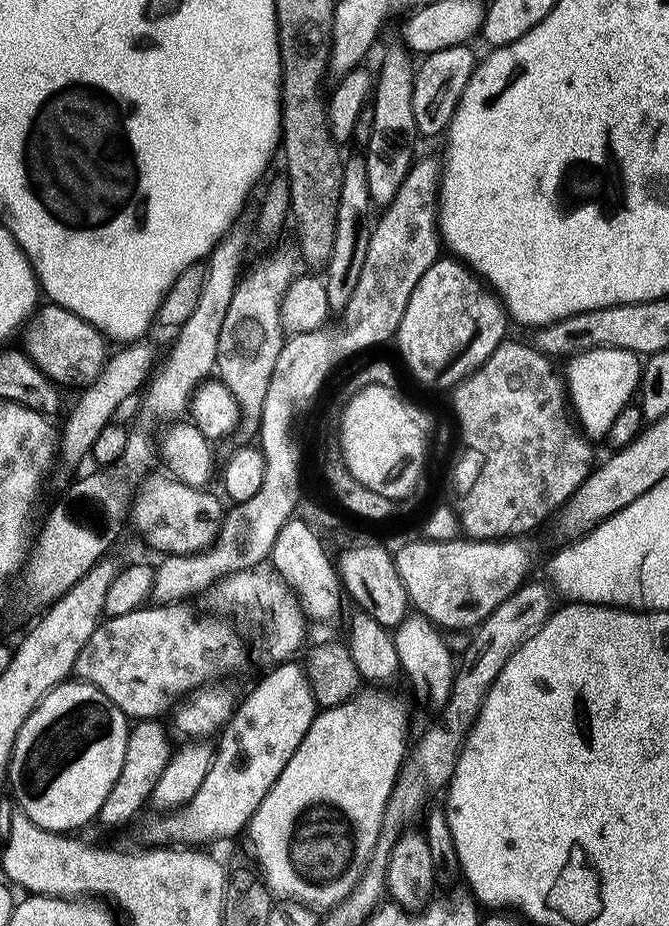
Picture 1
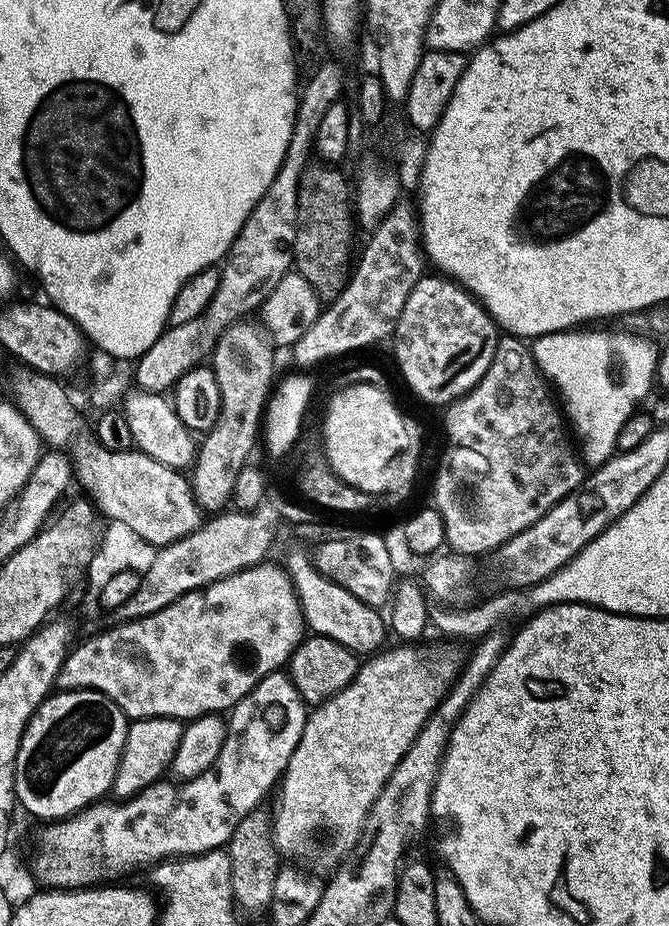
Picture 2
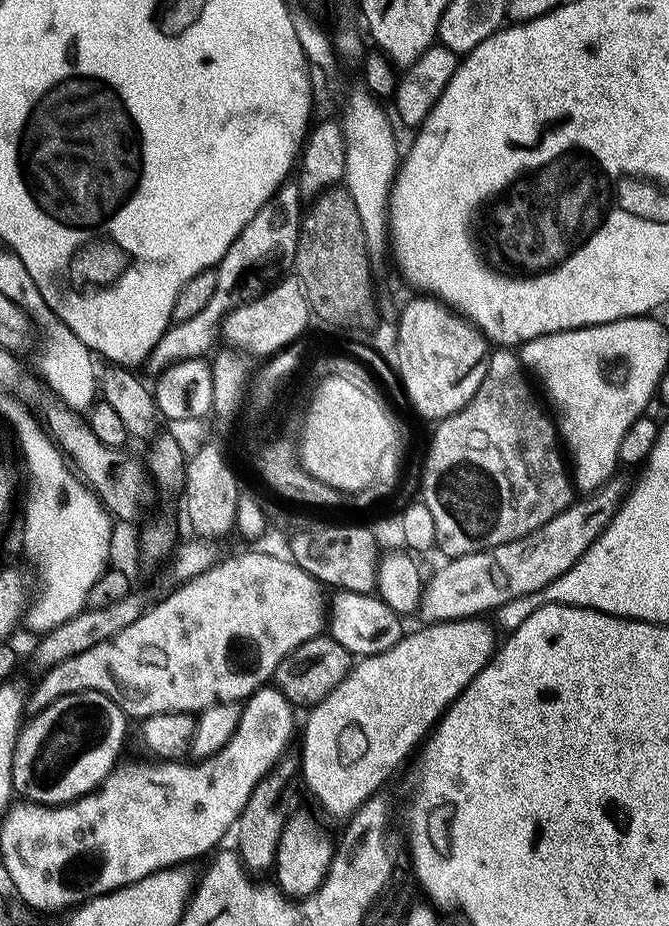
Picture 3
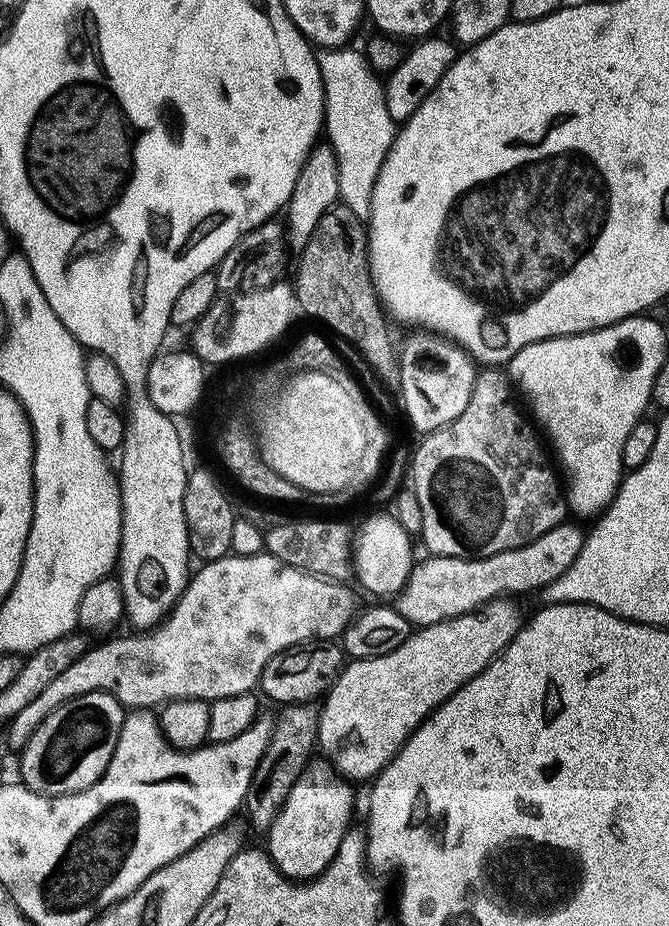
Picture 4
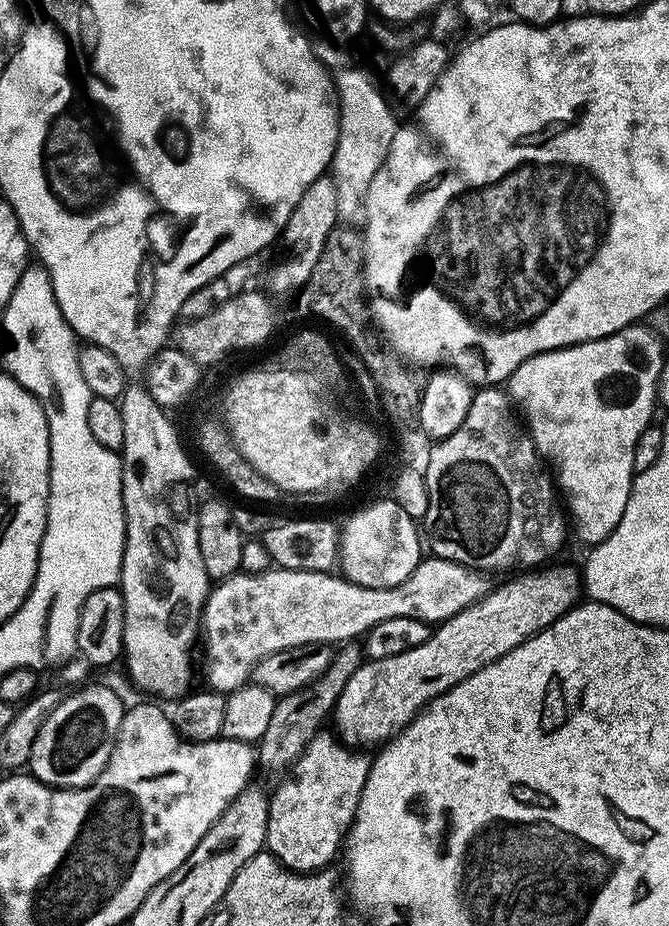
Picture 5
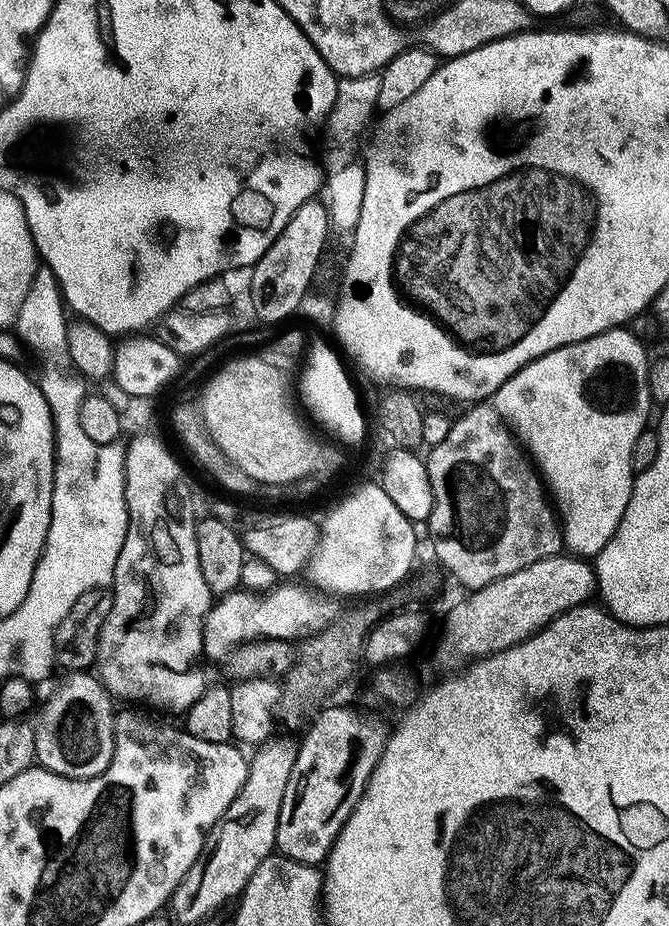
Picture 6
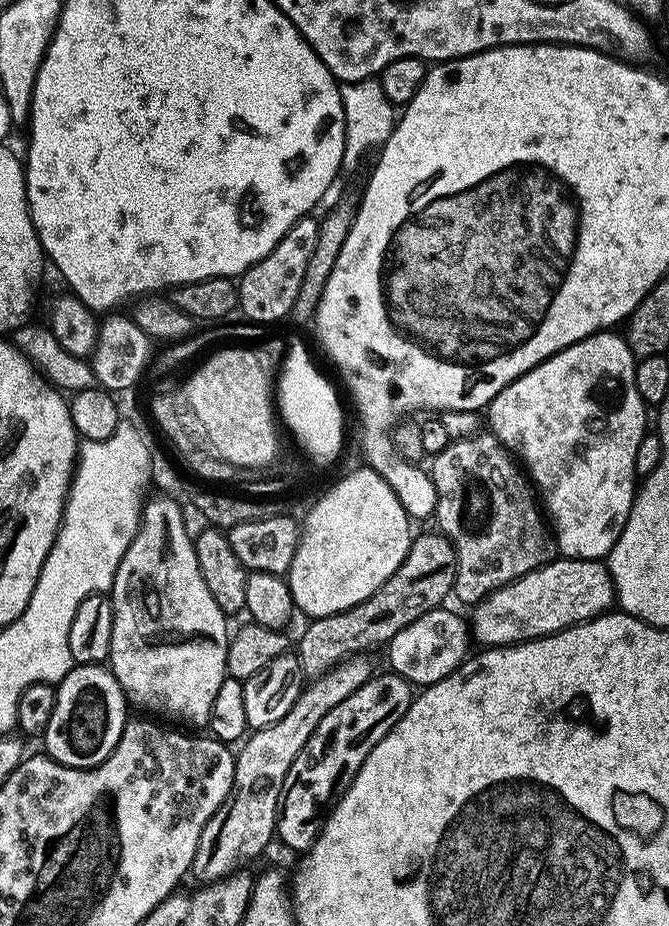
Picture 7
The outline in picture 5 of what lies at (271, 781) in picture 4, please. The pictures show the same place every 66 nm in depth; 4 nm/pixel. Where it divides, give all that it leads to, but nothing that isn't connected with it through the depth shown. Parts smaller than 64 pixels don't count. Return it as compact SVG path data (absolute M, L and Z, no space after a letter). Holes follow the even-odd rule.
M356 646L341 647L344 649L333 655L330 666L313 684L277 699L274 715L270 717L270 726L266 726L266 734L262 734L258 742L258 764L261 769L269 768L272 772L281 771L280 773L291 769L302 754L302 750L306 750L306 746L315 738L317 732L325 727L324 719L327 716L329 719L333 715L342 686L346 686L350 674L354 674L354 670L358 670L358 666L362 663L361 649L352 647Z

